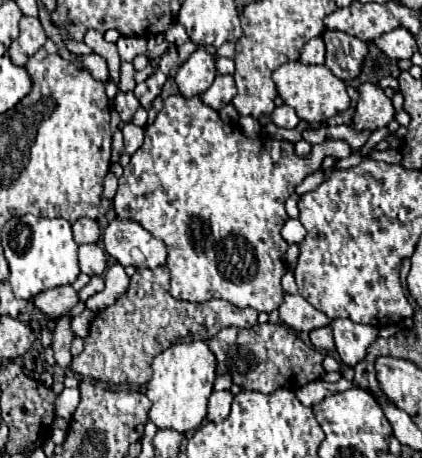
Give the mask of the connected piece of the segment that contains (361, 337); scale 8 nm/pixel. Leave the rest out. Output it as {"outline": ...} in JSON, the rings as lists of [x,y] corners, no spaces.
{"outline":[[[333,319],[331,329],[335,333],[337,353],[345,365],[355,367],[365,355],[369,345],[377,339],[379,329],[373,325],[359,325],[349,319]]]}

